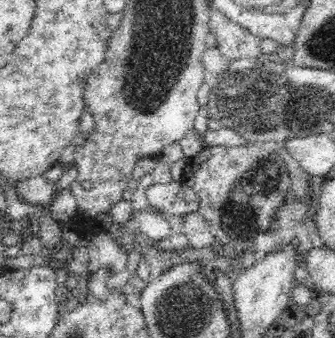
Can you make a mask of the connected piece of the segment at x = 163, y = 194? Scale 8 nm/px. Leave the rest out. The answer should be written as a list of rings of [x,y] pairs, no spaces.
[[[181,182],[153,183],[146,190],[146,200],[166,216],[187,216],[200,209],[199,196]]]

